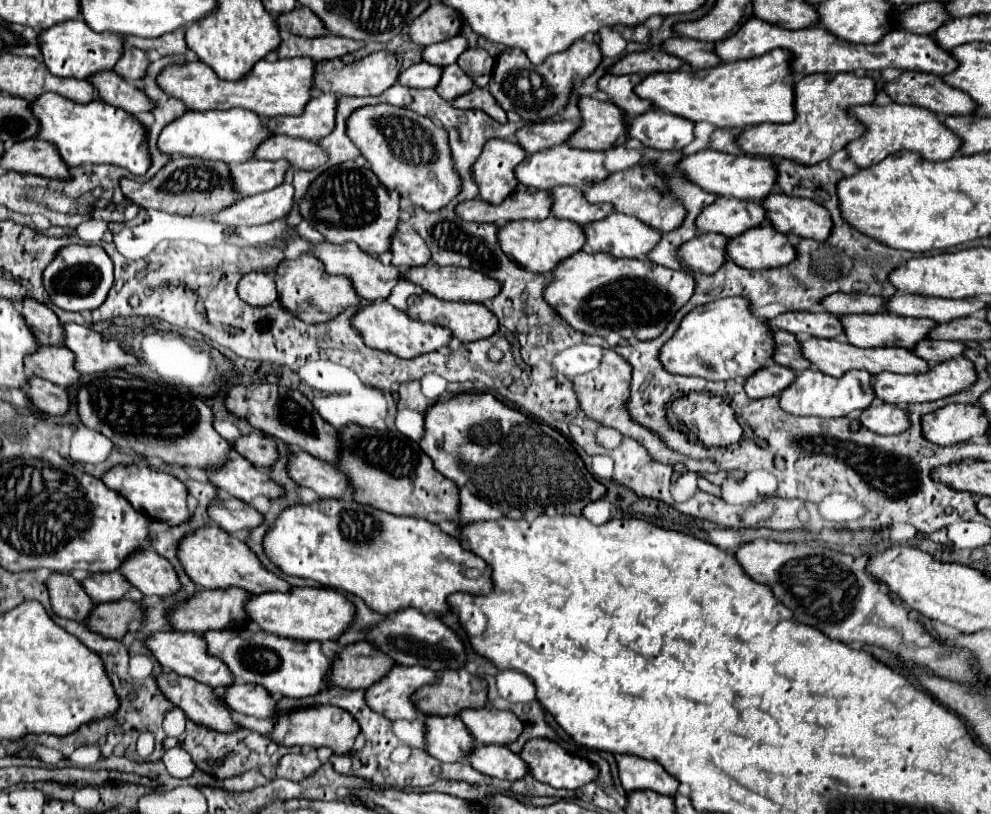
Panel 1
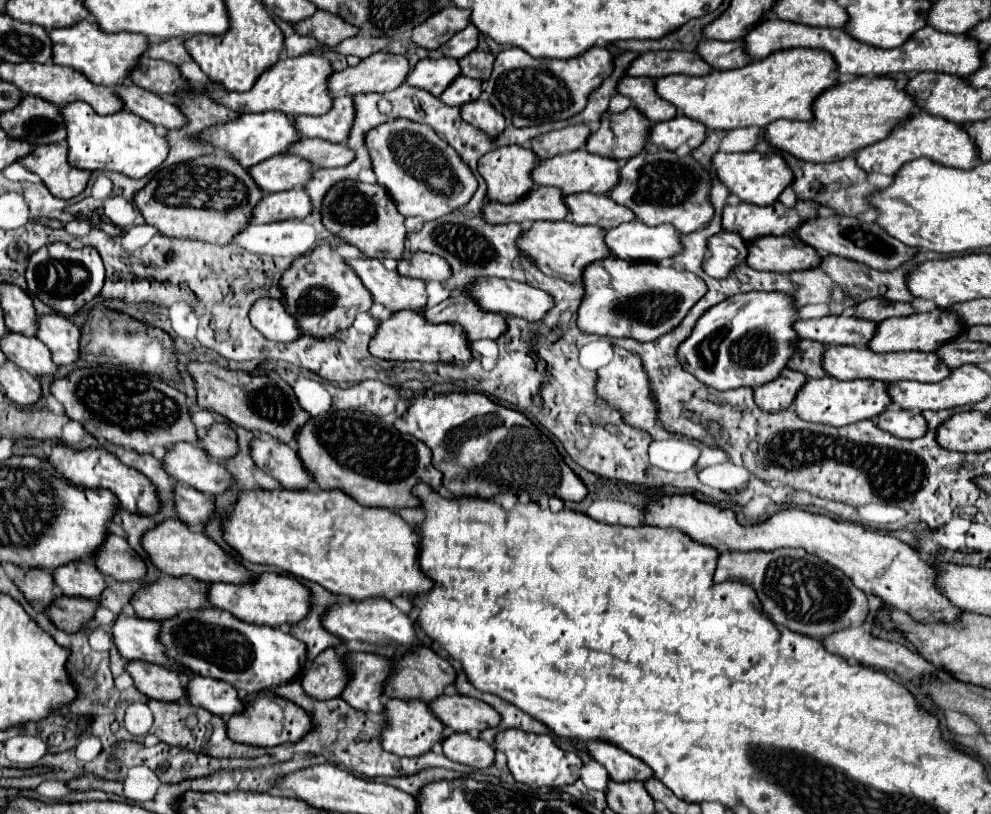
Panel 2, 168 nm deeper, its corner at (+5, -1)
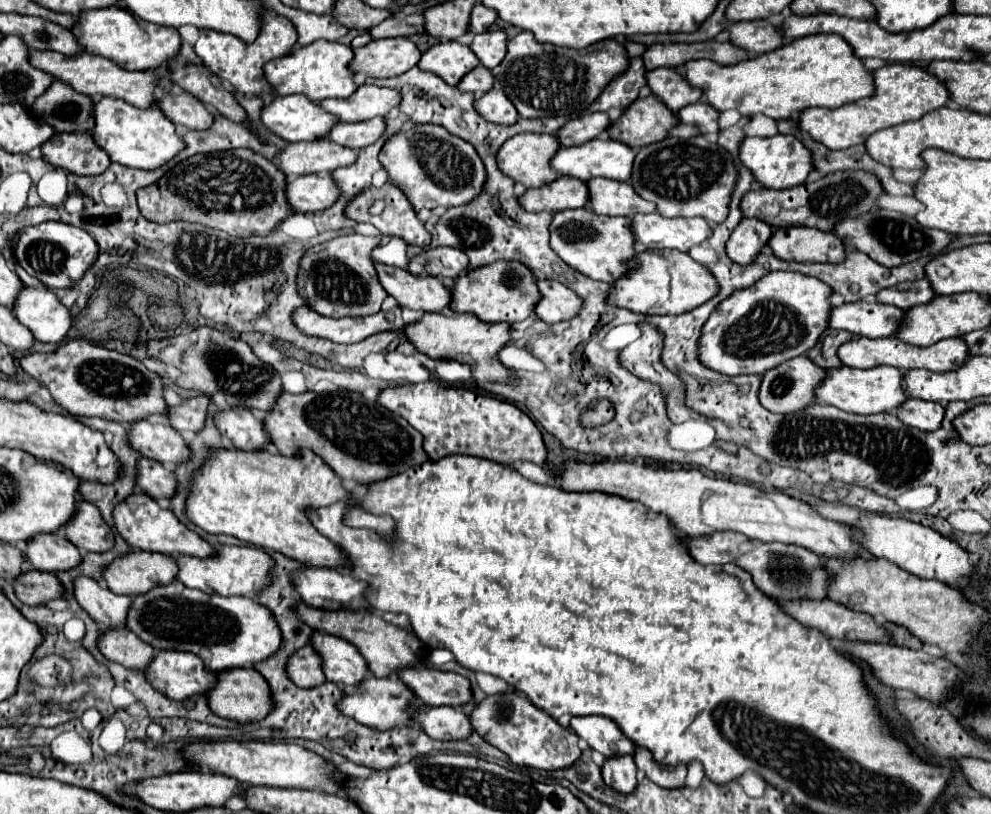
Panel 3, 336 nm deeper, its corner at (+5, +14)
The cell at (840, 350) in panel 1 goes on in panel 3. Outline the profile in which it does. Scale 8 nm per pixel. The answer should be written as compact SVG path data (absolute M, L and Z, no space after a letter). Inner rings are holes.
M855 337L837 349L837 357L841 359L843 365L857 367L857 369L891 365L897 369L929 369L929 371L943 373L943 371L951 371L951 369L957 369L959 365L963 365L963 361L967 359L967 349L961 339L945 339L945 341L937 341L929 347L917 347L911 343L903 343L897 337L883 337L883 339Z

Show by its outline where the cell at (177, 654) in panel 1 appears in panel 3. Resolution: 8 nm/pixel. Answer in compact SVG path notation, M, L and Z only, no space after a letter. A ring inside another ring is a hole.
M79 577L75 581L75 597L99 627L117 629L127 625L127 613L133 599L127 595L115 595L105 583Z

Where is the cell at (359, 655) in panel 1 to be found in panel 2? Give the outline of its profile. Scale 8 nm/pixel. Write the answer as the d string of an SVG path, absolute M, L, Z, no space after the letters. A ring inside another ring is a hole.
M333 648L321 652L303 672L301 686L315 700L331 700L341 696L347 684L347 668Z

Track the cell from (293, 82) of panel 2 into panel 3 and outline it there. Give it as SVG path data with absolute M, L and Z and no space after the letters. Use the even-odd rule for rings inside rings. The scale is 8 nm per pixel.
M317 39L301 49L293 49L291 53L269 61L263 67L263 71L275 95L299 93L317 103L327 97L349 97L357 89L357 83L353 81L353 73L347 69L351 59L353 59L351 47L337 41L331 43L325 39Z

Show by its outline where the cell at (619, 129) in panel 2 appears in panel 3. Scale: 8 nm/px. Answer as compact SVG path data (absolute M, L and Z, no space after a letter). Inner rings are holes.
M649 95L625 107L623 115L607 127L607 135L631 149L641 149L651 141L661 141L673 125L677 125L675 113Z

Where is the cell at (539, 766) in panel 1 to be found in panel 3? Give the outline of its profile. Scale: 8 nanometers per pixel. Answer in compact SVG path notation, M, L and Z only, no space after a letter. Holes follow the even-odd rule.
M489 695L475 707L471 723L485 741L501 749L515 765L521 767L555 771L571 767L581 757L581 749L577 747L579 737L573 731L563 729L553 717L531 705L523 695Z

